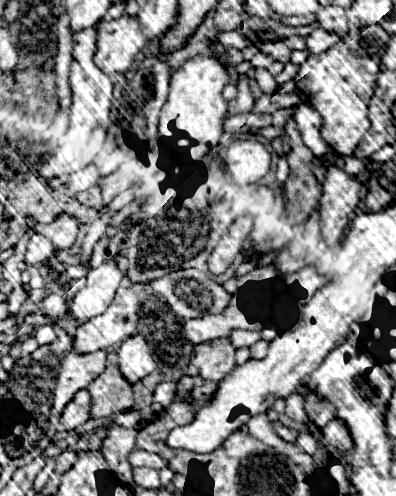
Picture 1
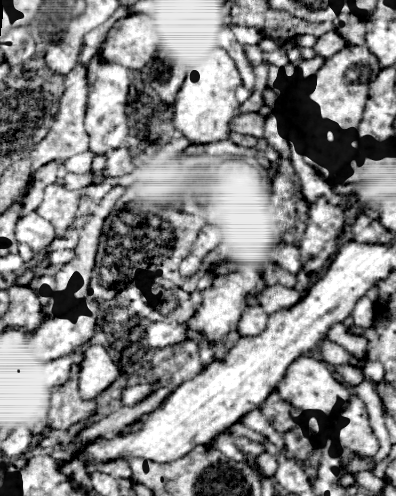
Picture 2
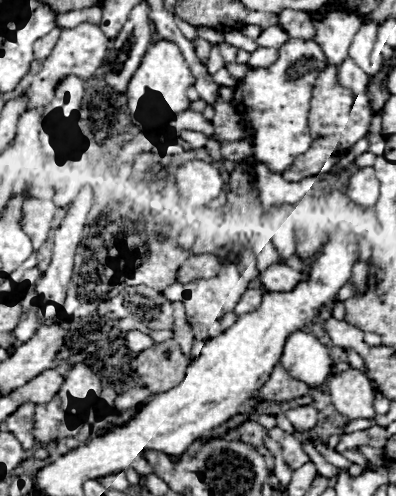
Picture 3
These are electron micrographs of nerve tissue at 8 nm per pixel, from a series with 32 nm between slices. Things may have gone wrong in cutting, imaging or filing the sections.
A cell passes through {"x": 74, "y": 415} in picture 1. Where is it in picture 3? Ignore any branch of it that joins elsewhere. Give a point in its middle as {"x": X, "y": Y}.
{"x": 21, "y": 424}

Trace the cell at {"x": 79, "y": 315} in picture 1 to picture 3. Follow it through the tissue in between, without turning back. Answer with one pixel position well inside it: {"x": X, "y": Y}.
{"x": 52, "y": 289}

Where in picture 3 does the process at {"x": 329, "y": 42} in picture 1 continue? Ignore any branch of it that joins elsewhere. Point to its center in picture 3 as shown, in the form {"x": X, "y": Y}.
{"x": 274, "y": 37}

